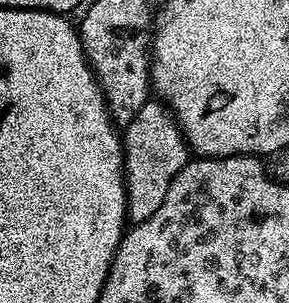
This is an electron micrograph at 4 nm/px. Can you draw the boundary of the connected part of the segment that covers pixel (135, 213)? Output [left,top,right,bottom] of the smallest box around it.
[122,100,190,223]

